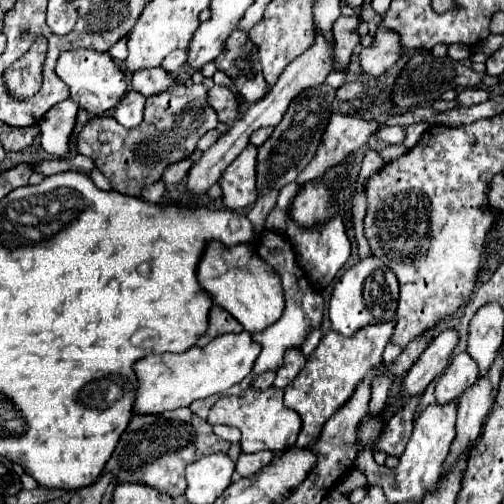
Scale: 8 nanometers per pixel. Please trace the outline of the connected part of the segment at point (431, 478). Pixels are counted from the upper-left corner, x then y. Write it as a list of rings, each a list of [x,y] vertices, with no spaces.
[[[432,403],[420,411],[414,421],[414,429],[410,439],[400,456],[399,464],[386,471],[386,467],[376,465],[370,447],[362,447],[354,461],[354,467],[366,475],[366,479],[374,485],[380,485],[390,503],[406,503],[406,501],[422,501],[426,493],[430,493],[440,477],[442,463],[450,451],[450,443],[454,439],[454,423],[456,423],[456,405],[438,405]]]

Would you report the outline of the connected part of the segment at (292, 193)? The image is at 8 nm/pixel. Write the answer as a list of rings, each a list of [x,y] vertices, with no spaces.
[[[290,183],[290,185],[286,185],[286,187],[282,189],[280,197],[278,197],[278,205],[282,205],[282,209],[286,211],[288,205],[290,205],[290,201],[296,197],[296,193],[298,193],[298,183]]]

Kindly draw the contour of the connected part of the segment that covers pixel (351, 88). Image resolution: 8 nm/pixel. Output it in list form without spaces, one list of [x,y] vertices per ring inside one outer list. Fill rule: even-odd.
[[[344,83],[338,91],[336,91],[336,97],[340,101],[350,101],[350,99],[356,99],[364,93],[364,85],[360,83]]]

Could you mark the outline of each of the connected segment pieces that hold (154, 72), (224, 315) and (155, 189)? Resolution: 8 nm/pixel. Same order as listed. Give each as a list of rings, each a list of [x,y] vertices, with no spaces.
[[[162,67],[158,69],[138,69],[134,71],[132,75],[132,87],[134,91],[142,93],[144,97],[150,97],[154,93],[160,93],[162,89],[168,89],[172,83],[184,83],[184,85],[190,85],[192,81],[186,79],[186,81],[180,81],[180,79],[174,79],[170,73],[166,73]]]
[[[212,305],[210,307],[210,313],[208,313],[208,329],[198,339],[196,345],[198,347],[204,347],[206,343],[210,343],[218,335],[224,335],[224,333],[240,333],[240,331],[244,331],[242,325],[226,309],[222,309],[218,305]]]
[[[160,180],[144,188],[140,197],[151,203],[159,203],[164,199],[165,192],[165,183]]]

